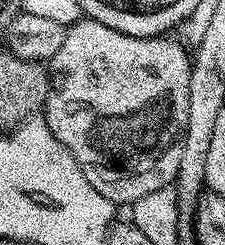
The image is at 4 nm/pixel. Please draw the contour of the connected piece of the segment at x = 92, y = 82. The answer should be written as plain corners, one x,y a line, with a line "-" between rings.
80,18
66,28
66,37
60,45
60,50
57,50
55,56
48,61
50,92
46,96
44,112
48,117
52,134
68,150
68,154
76,158
80,170
84,170
84,178
88,178
88,182
92,182
92,186
96,186
96,190
104,194
104,198
108,198
115,206
132,206
140,198
144,198
144,194
152,194
152,190
171,187
176,178
176,170
180,170
180,154
184,150
184,134
188,126
188,90
192,56
181,43
178,44
169,44
166,38
129,36
104,26
104,22
99,20

